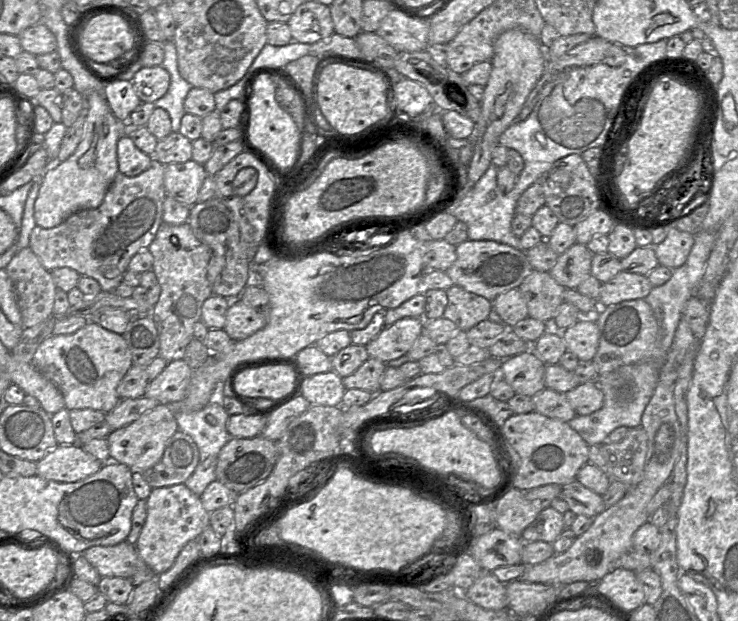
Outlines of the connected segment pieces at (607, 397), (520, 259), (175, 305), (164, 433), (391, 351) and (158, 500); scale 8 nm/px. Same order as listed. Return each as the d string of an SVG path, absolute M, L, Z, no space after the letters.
M642 363L621 366L614 371L600 375L598 386L604 394L601 409L590 415L576 415L568 421L589 446L601 446L608 435L619 427L636 428L641 425L643 412L648 405L659 381L656 364Z
M466 240L456 246L456 260L446 270L455 285L493 301L498 295L519 288L533 271L526 251L492 240Z
M162 222L147 250L153 256L151 271L161 286L159 300L150 311L159 336L159 357L167 363L181 360L193 339L194 325L201 320L202 305L213 295L211 283L207 279L212 251L195 236L187 222L180 225Z
M159 404L137 420L113 430L107 437L110 460L127 465L132 472L144 473L162 458L168 439L178 430L176 408Z
M402 318L385 326L366 349L370 358L383 363L406 355L423 332L422 318Z
M185 484L152 488L146 499L147 517L135 543L140 559L154 575L168 570L182 548L196 539L209 526L210 512L201 503L200 496Z

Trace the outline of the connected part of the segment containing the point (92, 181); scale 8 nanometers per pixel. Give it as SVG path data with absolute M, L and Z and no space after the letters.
M102 91L85 96L84 134L73 154L63 162L53 163L39 179L39 192L34 204L36 226L50 229L58 226L70 215L80 210L97 208L118 172L117 142L122 135L122 124L112 114Z

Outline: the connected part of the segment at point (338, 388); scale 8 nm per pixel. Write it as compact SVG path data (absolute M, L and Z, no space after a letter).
M330 370L303 378L298 396L302 395L311 405L340 406L345 390L343 378Z

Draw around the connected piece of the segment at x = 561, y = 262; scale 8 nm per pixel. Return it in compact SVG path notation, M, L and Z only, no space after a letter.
M575 243L559 255L549 273L565 288L577 289L584 280L591 276L592 257L593 253L587 245Z

